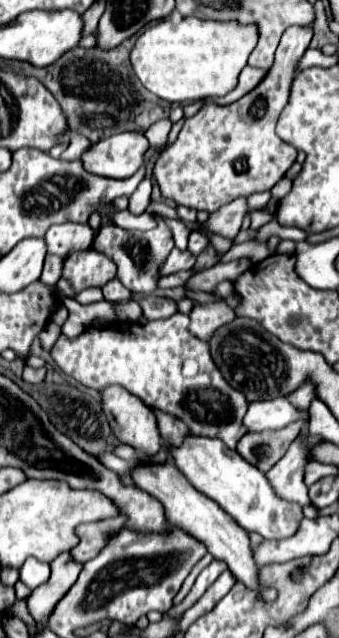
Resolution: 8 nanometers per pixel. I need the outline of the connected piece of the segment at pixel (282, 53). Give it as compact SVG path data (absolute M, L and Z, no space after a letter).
M289 27L281 37L273 67L251 93L225 107L205 105L185 121L177 141L161 153L153 167L153 177L163 197L195 211L213 213L237 197L269 191L287 173L297 159L297 149L277 137L275 125L289 101L293 79L299 73L299 61L311 37L313 31L309 27Z

